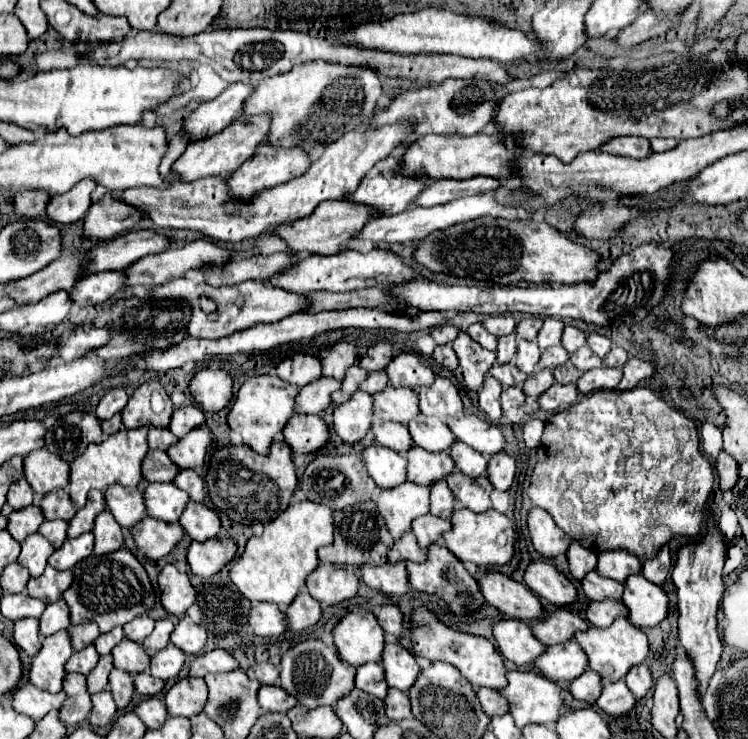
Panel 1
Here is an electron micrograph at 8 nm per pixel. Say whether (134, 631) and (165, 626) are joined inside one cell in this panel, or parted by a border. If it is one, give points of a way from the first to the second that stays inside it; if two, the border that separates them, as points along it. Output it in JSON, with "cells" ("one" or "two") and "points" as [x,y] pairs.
{"cells":"two","points":[[141,643],[153,631],[155,621]]}

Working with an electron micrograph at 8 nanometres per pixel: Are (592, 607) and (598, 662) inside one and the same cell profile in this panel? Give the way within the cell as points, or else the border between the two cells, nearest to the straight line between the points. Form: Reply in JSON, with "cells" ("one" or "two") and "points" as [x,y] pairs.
{"cells":"two","points":[[590,625],[609,627],[613,623],[613,620],[617,619],[617,616],[626,617]]}

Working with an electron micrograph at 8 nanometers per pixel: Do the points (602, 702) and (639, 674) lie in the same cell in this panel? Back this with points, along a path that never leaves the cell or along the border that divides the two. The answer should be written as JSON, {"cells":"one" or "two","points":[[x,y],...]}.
{"cells":"two","points":[[624,679],[626,680],[629,690],[635,695],[635,698],[638,699]]}

